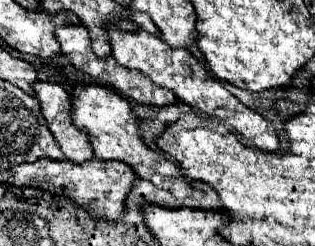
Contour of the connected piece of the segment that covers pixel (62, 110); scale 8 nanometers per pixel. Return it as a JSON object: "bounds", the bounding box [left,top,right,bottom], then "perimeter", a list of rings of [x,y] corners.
{"bounds":[33,80,93,164],"perimeter":[[[41,80],[33,84],[33,90],[41,102],[47,126],[51,134],[55,136],[61,152],[67,156],[67,160],[75,164],[91,160],[93,148],[89,144],[87,132],[71,124],[71,102],[73,102],[71,98],[73,96],[59,84],[41,82]]]}

